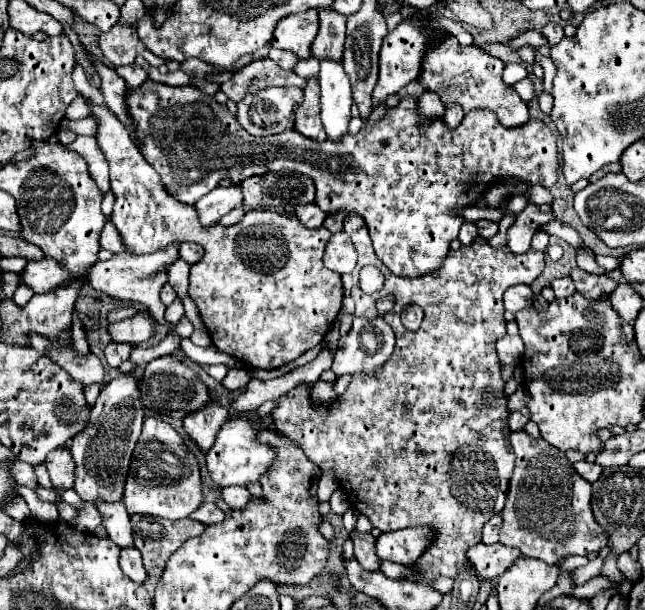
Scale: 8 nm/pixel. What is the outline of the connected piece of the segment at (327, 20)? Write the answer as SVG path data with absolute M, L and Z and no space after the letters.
M318 8L318 12L320 12L320 30L310 46L312 58L342 62L346 16L338 16L338 12L334 12L332 8Z

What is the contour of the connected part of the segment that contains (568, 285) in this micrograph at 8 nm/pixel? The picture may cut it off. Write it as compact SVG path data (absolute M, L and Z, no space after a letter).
M558 278L552 282L552 290L556 294L556 298L564 298L564 296L570 296L574 294L574 282L570 278Z

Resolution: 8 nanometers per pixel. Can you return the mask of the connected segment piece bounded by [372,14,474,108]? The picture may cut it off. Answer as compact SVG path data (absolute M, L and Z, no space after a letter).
M432 14L426 22L418 22L418 24L400 22L394 32L386 34L386 38L382 42L382 50L380 50L378 84L376 84L374 92L372 92L372 108L378 108L380 104L386 102L386 98L390 94L398 94L400 88L404 88L408 82L418 78L418 68L420 68L420 62L422 62L422 52L426 52L426 48L438 40L440 32L444 32L444 34L448 32L448 34L456 36L460 44L472 44L474 42L474 38L472 38L472 34L468 32L466 26L462 26L458 22L452 22L452 20L448 20L444 16L438 16L438 14Z

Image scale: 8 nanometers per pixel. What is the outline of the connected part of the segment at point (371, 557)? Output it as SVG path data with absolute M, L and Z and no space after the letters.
M352 530L350 540L354 542L354 556L362 564L362 568L378 570L378 556L376 556L376 548L374 548L376 538L370 532L358 534L356 530Z

